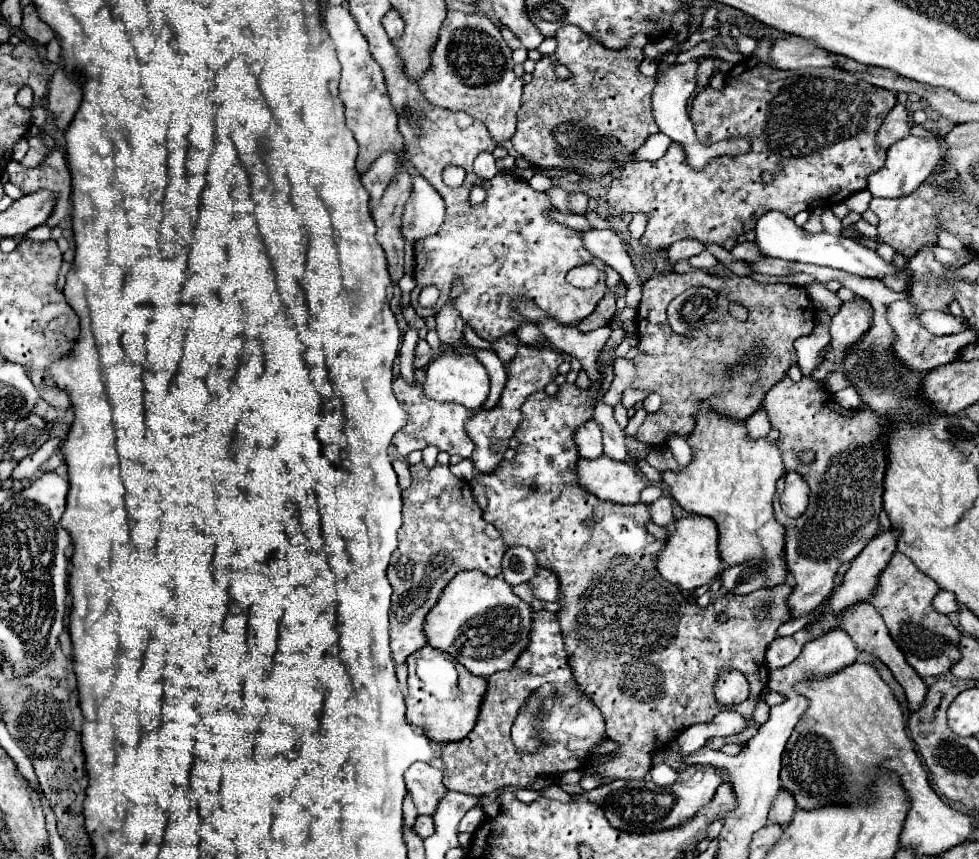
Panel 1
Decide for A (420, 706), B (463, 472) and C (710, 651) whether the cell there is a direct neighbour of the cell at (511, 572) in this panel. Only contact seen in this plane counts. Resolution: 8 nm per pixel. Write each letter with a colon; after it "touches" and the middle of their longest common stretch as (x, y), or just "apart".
A: apart
B: apart
C: touches (530, 551)

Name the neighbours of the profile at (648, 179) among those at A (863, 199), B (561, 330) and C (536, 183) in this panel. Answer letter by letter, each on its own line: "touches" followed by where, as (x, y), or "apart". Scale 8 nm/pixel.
A: touches (854, 193)
B: apart
C: apart

